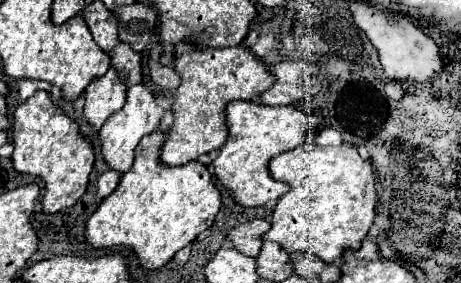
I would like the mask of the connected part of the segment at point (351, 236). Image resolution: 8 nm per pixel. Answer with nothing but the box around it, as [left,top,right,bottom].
[264,145,376,263]

